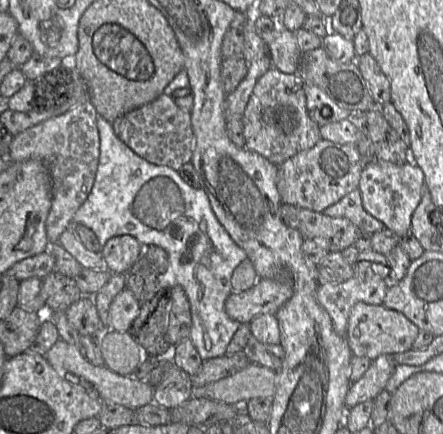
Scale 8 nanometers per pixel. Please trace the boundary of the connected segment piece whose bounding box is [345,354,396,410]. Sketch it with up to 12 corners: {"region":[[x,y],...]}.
{"region":[[394,355],[372,361],[360,380],[352,383],[347,410],[375,398],[396,368]]}

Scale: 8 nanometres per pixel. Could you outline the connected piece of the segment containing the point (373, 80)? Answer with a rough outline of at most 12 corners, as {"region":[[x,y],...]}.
{"region":[[370,53],[355,59],[377,108],[391,102],[390,82]]}

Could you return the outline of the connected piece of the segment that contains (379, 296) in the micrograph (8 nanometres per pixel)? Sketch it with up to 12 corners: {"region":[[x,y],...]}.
{"region":[[386,279],[320,283],[316,299],[346,337],[352,307],[383,305]]}

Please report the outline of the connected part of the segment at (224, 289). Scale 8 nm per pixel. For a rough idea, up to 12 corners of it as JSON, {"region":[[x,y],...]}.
{"region":[[100,115],[100,155],[72,223],[169,256],[203,361],[248,258],[202,188],[152,164]]}

